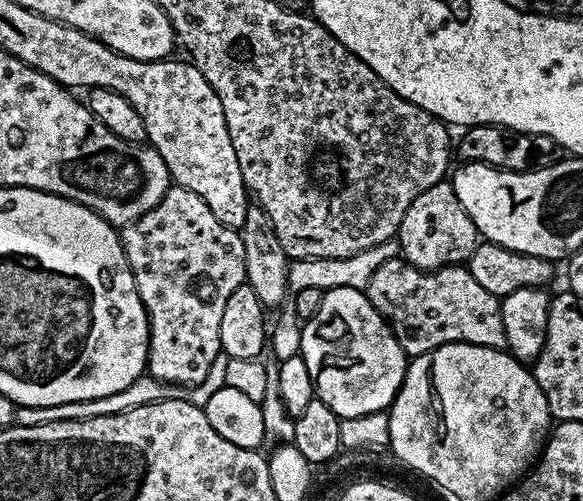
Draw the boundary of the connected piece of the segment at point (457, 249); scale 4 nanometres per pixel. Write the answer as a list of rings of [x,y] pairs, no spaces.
[[[444,180],[433,184],[433,188],[425,188],[417,200],[405,212],[405,220],[401,220],[397,235],[399,249],[402,257],[407,259],[409,264],[413,264],[418,270],[440,270],[443,266],[457,266],[466,263],[467,257],[472,254],[481,241],[481,235],[476,230],[469,212],[461,208],[461,200],[457,200],[457,192],[452,188],[450,181]]]

